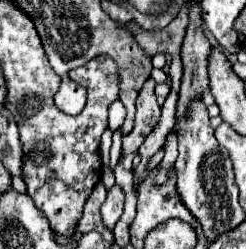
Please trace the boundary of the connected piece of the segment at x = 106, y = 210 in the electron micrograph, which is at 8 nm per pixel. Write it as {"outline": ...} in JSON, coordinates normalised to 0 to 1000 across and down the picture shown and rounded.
{"outline":[[[459,747],[435,771],[435,803],[411,827],[411,867],[419,867],[419,900],[435,924],[459,924],[467,900],[484,892],[492,859],[500,859],[500,763],[484,747]]]}

